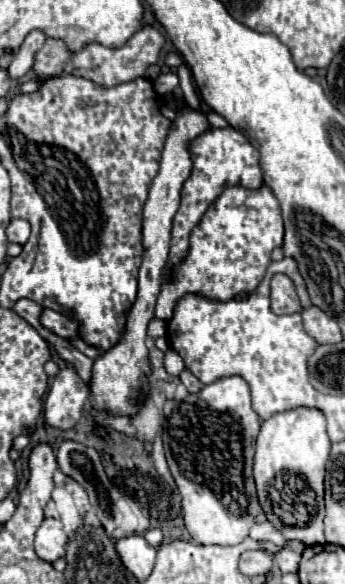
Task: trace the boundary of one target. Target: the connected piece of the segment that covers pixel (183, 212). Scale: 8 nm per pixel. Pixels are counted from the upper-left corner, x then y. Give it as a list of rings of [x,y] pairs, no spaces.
[[[232,126],[208,128],[206,132],[196,136],[196,140],[192,140],[190,154],[192,154],[194,168],[192,168],[190,178],[184,182],[182,204],[174,216],[172,248],[170,248],[170,258],[166,264],[164,280],[168,280],[172,266],[176,262],[180,262],[184,258],[184,254],[188,252],[190,230],[196,226],[200,216],[206,212],[208,204],[212,204],[212,200],[216,200],[216,196],[220,196],[220,192],[228,184],[248,184],[248,188],[260,188],[260,184],[264,182],[262,172],[260,172],[260,162],[258,162],[258,158],[260,158],[258,150],[248,142],[248,138],[242,132],[234,130]]]

